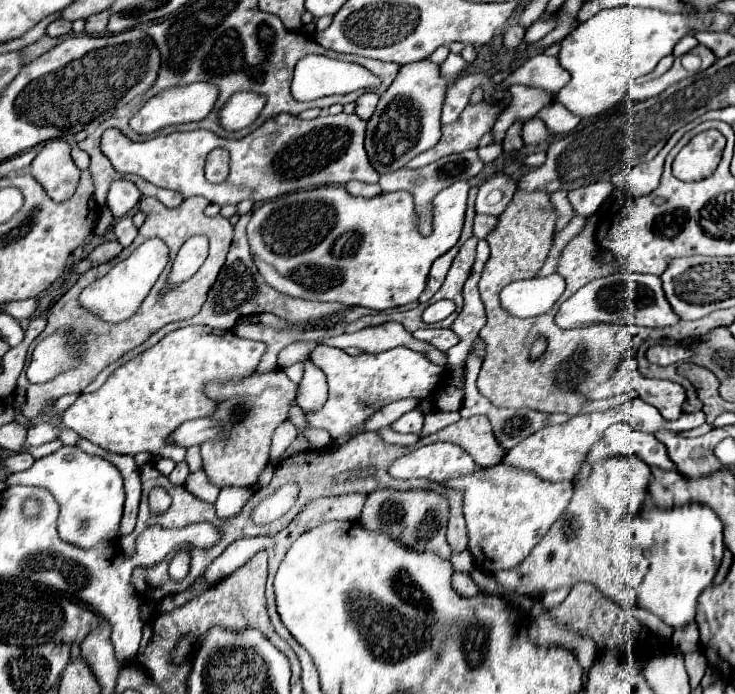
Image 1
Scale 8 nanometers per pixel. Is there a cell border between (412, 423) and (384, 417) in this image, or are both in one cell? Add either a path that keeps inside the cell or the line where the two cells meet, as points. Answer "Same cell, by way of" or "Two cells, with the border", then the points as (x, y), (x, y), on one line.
Two cells, with the border (389, 428), (389, 426), (393, 422), (396, 422), (402, 415), (404, 415), (404, 413), (409, 413), (410, 411), (413, 411), (414, 409), (418, 408)

